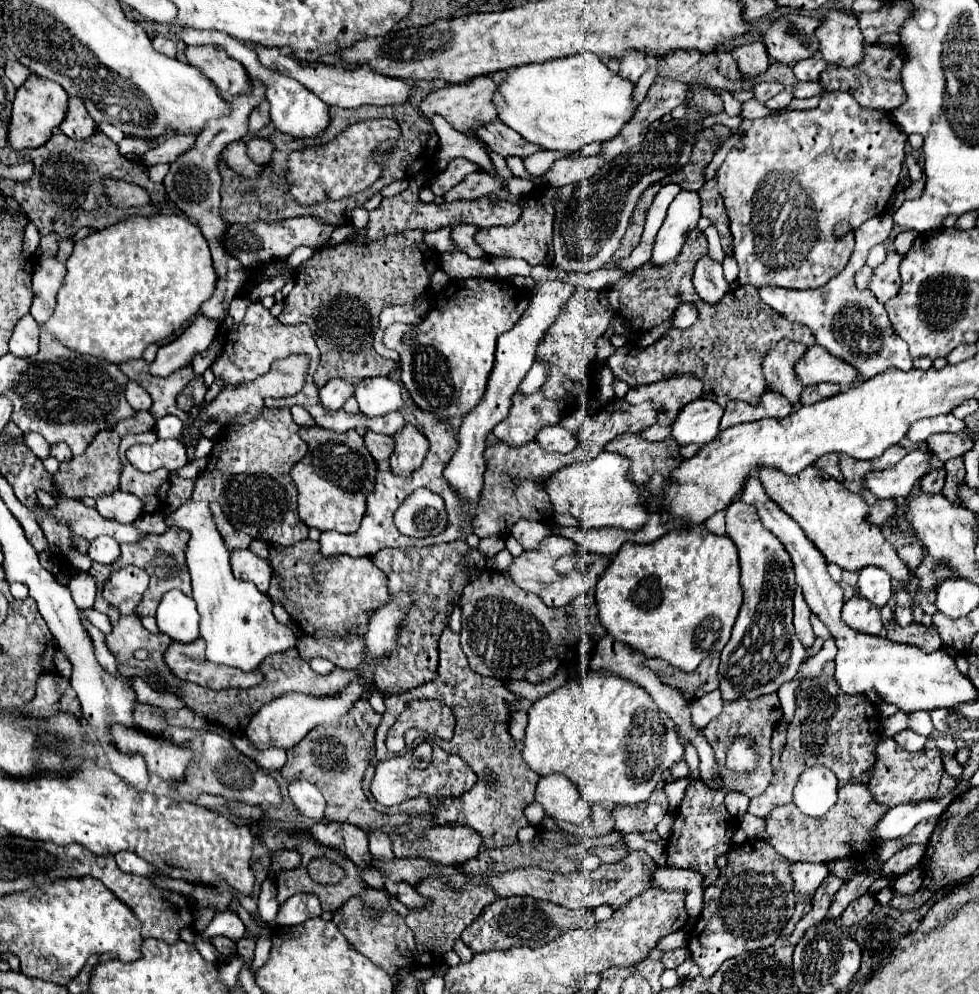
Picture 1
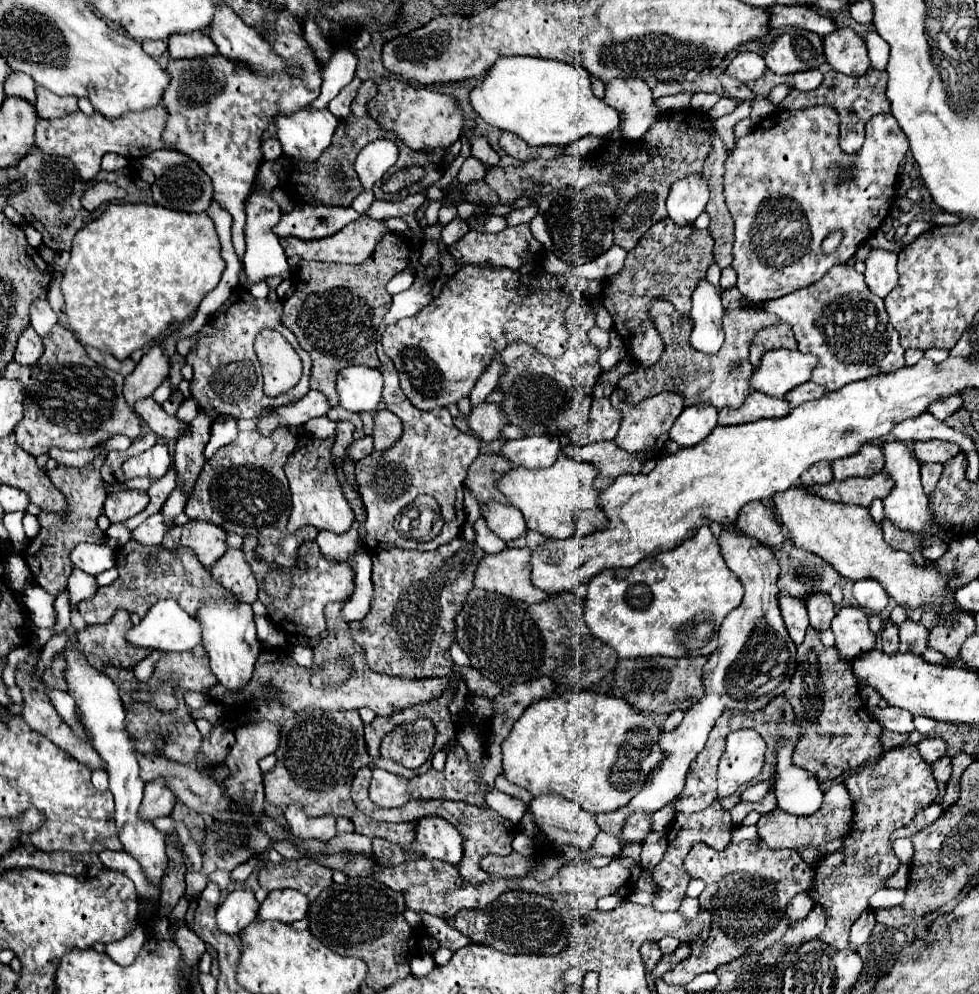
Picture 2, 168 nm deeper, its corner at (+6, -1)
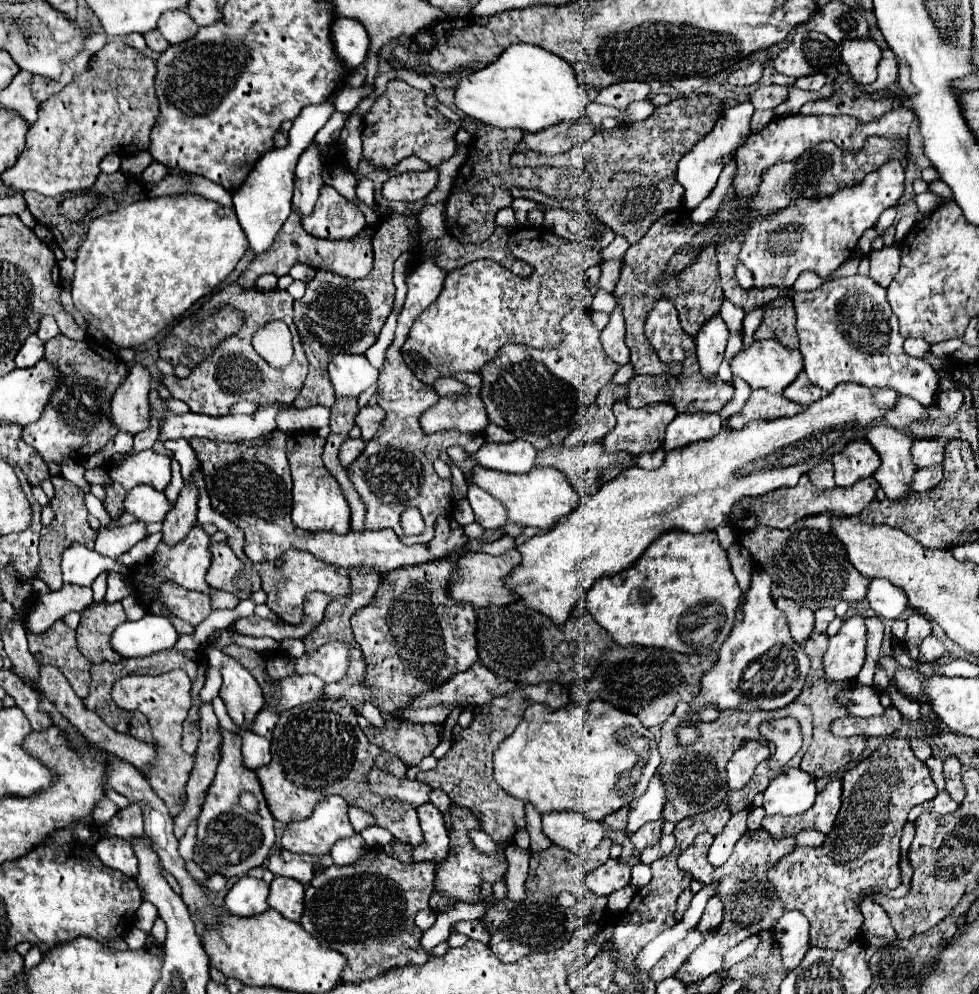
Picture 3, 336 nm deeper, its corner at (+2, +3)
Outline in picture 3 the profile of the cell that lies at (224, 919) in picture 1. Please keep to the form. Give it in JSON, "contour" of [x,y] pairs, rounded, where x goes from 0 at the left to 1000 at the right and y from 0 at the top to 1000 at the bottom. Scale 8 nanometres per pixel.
{"contour":[[[250,880],[234,894],[230,902],[230,914],[240,923],[258,923],[275,914],[273,900],[275,892],[269,888],[269,884]]]}

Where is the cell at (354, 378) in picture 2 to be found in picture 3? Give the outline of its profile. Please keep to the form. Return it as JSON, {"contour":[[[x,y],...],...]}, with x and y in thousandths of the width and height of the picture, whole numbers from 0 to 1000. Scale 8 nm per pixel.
{"contour":[[[342,357],[336,367],[336,379],[346,399],[367,399],[377,389],[385,387],[387,371],[373,357]]]}

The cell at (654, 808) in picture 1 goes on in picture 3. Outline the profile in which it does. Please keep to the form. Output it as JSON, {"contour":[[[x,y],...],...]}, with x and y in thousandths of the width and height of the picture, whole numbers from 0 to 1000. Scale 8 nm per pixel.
{"contour":[[[675,824],[655,830],[649,838],[645,838],[645,842],[642,842],[642,844],[645,844],[645,848],[647,848],[653,856],[657,856],[661,850],[671,848],[671,846],[673,846],[673,842],[675,842],[675,830],[677,830],[677,826],[675,826]]]}

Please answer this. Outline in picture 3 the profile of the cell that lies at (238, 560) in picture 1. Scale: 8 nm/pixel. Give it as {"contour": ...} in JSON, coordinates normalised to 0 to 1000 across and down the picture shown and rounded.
{"contour":[[[218,546],[218,564],[211,574],[211,587],[218,593],[234,595],[244,603],[254,603],[256,597],[267,593],[267,580],[248,566],[232,546]]]}

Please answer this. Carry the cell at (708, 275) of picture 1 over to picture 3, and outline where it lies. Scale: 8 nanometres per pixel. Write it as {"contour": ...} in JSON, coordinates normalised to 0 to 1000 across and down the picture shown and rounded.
{"contour":[[[734,315],[722,321],[714,331],[714,335],[710,337],[712,361],[720,379],[732,377],[732,371],[739,363],[739,355],[743,349],[743,341],[745,341],[745,331]]]}

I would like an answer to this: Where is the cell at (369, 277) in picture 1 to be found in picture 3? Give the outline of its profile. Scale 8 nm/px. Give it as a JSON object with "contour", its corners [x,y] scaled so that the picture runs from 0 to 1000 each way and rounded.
{"contour":[[[401,214],[393,218],[381,236],[383,263],[373,281],[354,281],[340,273],[326,271],[322,279],[314,285],[312,297],[301,303],[301,329],[307,337],[307,345],[316,361],[316,377],[305,399],[299,403],[303,411],[312,411],[318,407],[330,407],[338,411],[342,405],[342,391],[336,383],[334,367],[340,357],[348,353],[373,357],[373,353],[385,343],[387,333],[397,319],[403,303],[401,265],[408,257],[420,251],[420,232],[426,232],[424,216],[414,218],[410,214]]]}

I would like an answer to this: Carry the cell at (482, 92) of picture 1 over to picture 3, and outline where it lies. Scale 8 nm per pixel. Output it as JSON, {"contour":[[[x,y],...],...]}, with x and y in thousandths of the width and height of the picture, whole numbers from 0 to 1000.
{"contour":[[[399,79],[395,84],[395,92],[383,100],[377,114],[371,116],[371,158],[381,162],[383,166],[391,166],[393,170],[403,168],[410,160],[424,156],[438,164],[440,170],[446,170],[453,162],[457,162],[465,154],[465,136],[467,126],[459,120],[450,118],[450,114],[438,106],[434,106],[434,94],[420,88],[410,79]]]}

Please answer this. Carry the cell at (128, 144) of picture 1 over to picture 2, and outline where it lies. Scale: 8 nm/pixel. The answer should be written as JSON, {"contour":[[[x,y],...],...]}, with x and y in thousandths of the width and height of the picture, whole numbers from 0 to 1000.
{"contour":[[[111,154],[103,162],[103,170],[105,172],[120,172],[120,170],[124,170],[128,166],[130,166],[130,160],[124,158],[124,156],[120,156],[120,154]]]}

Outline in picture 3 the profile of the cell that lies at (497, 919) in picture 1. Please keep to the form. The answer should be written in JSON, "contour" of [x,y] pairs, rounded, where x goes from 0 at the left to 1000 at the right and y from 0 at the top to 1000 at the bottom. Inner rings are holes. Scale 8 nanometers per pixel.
{"contour":[[[618,842],[612,848],[612,852],[608,852],[600,862],[591,862],[589,858],[579,856],[571,850],[563,850],[553,858],[544,858],[540,880],[536,886],[536,904],[532,908],[520,904],[510,906],[504,912],[499,912],[497,919],[491,923],[491,929],[502,939],[499,947],[502,957],[514,969],[526,969],[540,959],[557,959],[573,955],[583,945],[585,937],[604,923],[612,904],[608,898],[602,898],[602,894],[596,890],[596,878],[600,878],[600,874],[593,870],[602,870],[602,874],[608,874],[612,868],[622,864],[624,850],[626,846]],[[573,896],[583,896],[589,902],[589,910],[583,914],[573,912],[569,908],[569,900]]]}

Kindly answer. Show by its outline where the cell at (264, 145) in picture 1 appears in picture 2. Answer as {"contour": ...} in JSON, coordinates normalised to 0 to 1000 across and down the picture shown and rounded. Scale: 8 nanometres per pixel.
{"contour":[[[273,140],[269,142],[269,158],[271,160],[283,160],[287,156],[287,146],[285,146],[285,140]]]}

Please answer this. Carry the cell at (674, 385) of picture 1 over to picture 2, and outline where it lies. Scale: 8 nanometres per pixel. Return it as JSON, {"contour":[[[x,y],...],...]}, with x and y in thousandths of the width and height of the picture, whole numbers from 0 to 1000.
{"contour":[[[628,391],[622,399],[624,407],[628,411],[634,411],[634,430],[632,430],[632,436],[628,438],[626,446],[632,448],[634,452],[642,454],[642,456],[653,456],[653,454],[667,454],[667,456],[675,456],[679,452],[679,446],[683,444],[683,432],[687,428],[687,424],[694,420],[694,415],[698,413],[700,405],[698,405],[698,399],[692,397],[692,395],[673,395],[669,399],[661,399],[661,403],[655,403],[653,407],[649,409],[642,409],[638,405],[638,395]]]}

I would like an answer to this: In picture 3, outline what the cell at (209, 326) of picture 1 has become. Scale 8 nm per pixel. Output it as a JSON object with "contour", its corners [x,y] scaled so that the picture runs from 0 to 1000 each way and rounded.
{"contour":[[[138,365],[132,379],[122,387],[113,401],[113,422],[128,436],[142,436],[152,430],[150,399],[156,389],[156,377],[148,367]]]}

